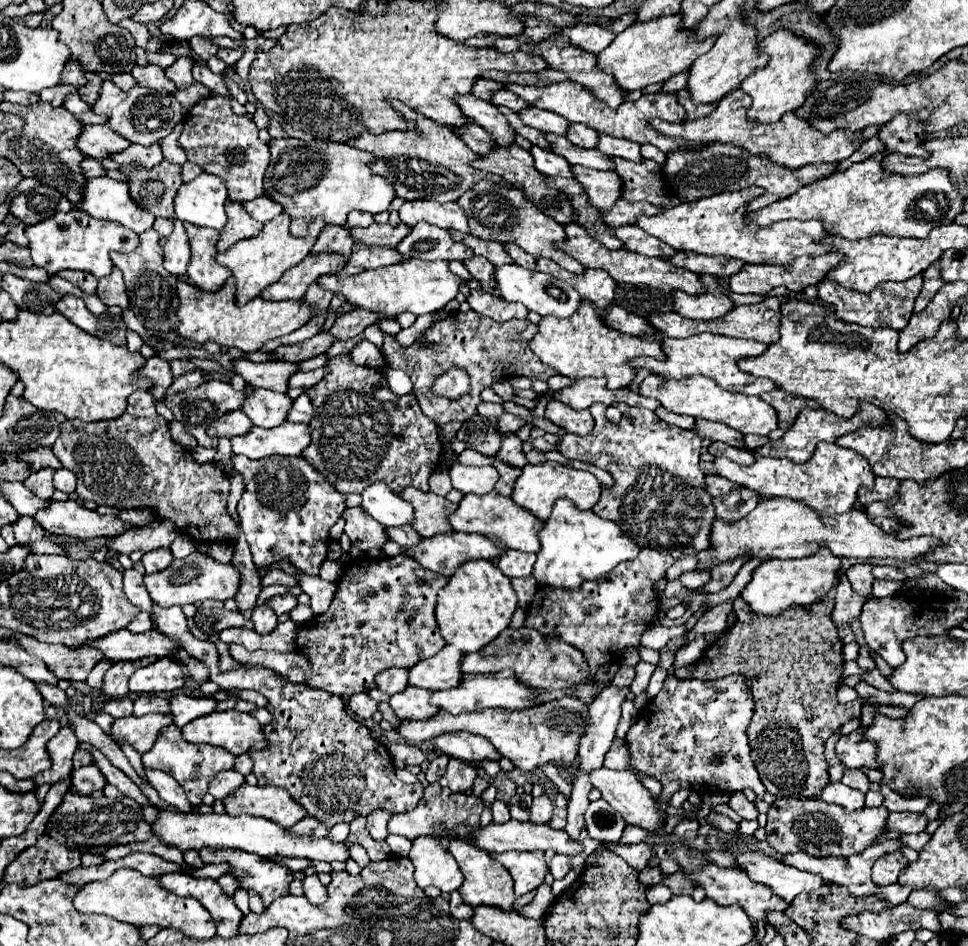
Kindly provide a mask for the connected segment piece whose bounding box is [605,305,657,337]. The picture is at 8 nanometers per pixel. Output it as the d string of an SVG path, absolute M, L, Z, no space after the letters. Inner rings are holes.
M613 305L609 307L609 311L605 313L605 323L621 333L627 333L627 335L633 335L633 337L643 337L643 335L655 335L657 331L653 329L653 325L649 325L647 319L639 317L639 315L633 315L633 313L627 313L625 309Z

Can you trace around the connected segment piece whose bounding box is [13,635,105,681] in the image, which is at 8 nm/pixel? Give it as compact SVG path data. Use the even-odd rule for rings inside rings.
M13 635L25 651L35 657L41 657L47 667L59 677L69 681L85 681L91 669L105 659L105 655L95 647L69 647L63 643L47 645L25 635Z

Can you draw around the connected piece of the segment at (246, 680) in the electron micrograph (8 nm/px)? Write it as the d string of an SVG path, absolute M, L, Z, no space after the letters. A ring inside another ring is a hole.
M153 603L153 611L151 611L151 619L153 625L159 633L163 635L173 635L173 639L181 639L181 643L185 643L185 647L189 647L189 655L199 657L207 667L209 667L209 679L219 683L223 689L229 687L237 687L237 689L253 689L259 691L267 697L269 705L269 713L273 715L273 721L269 725L263 727L265 737L269 739L269 747L265 751L249 751L249 755L255 761L253 773L259 781L259 785L267 787L267 785L277 785L289 791L289 795L293 795L297 799L297 803L301 803L311 817L335 825L335 823L351 823L357 815L369 815L369 811L375 811L377 807L385 807L385 811L391 813L405 813L413 807L417 807L421 795L423 795L423 787L421 783L413 783L413 785L405 785L395 777L395 767L393 767L393 759L391 753L387 749L385 743L377 741L371 737L371 731L363 725L359 725L357 721L353 721L347 711L345 711L345 703L341 697L337 695L329 695L321 689L313 689L309 685L293 685L291 681L287 681L283 675L265 669L261 665L241 665L235 671L229 673L221 673L219 671L219 659L217 659L217 649L213 643L209 641L199 641L197 637L191 635L189 625L185 621L185 615L181 611L181 607L159 607L157 603Z

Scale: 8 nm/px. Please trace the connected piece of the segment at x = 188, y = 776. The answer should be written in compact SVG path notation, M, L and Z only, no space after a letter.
M177 725L165 727L165 731L161 731L161 735L157 737L151 751L147 751L143 755L143 767L153 767L153 769L161 769L161 771L169 773L185 789L191 805L201 805L211 779L223 769L233 769L233 765L235 765L235 755L229 755L229 751L225 751L221 747L187 743Z

